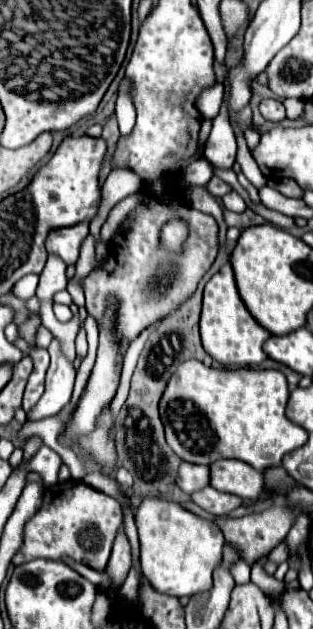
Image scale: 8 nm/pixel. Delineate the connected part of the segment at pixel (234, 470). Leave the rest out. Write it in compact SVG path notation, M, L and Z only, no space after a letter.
M218 459L210 465L210 485L218 491L238 495L244 501L258 501L264 493L264 473L254 471L250 465L246 465L238 459Z

